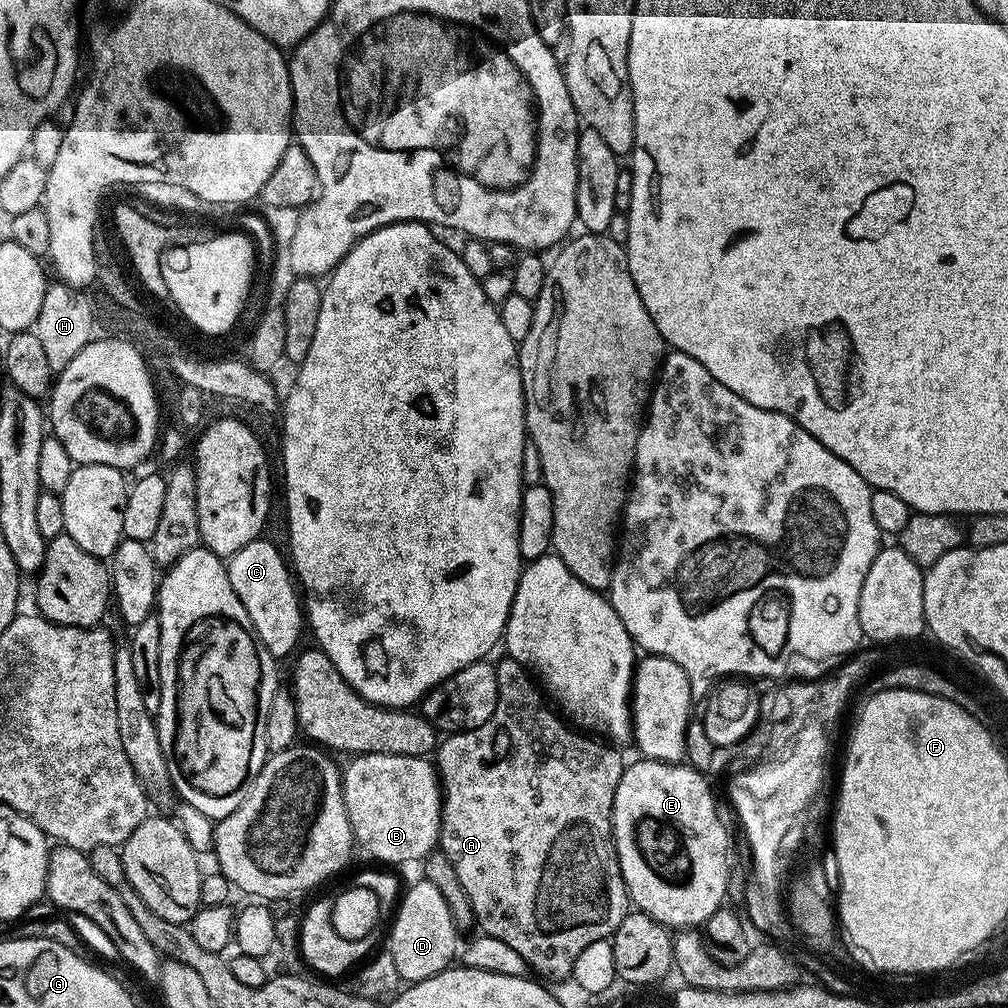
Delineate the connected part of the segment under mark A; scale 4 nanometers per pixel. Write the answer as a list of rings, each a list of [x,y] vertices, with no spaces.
[[[505,655],[503,659],[495,661],[494,664],[498,682],[498,706],[494,714],[490,714],[490,718],[474,730],[445,735],[435,749],[434,764],[438,769],[443,791],[443,812],[438,848],[439,851],[444,852],[446,858],[454,866],[455,873],[458,874],[462,890],[465,891],[469,906],[472,907],[473,921],[477,925],[480,923],[479,931],[486,936],[502,938],[506,946],[511,946],[517,954],[522,954],[529,969],[533,973],[537,972],[535,973],[537,977],[545,976],[545,978],[540,977],[545,981],[564,980],[567,976],[569,979],[573,975],[574,962],[578,962],[578,954],[582,954],[584,948],[591,948],[594,942],[609,939],[622,922],[622,918],[630,911],[628,891],[616,857],[616,843],[612,841],[614,792],[618,790],[618,782],[624,773],[626,760],[620,757],[620,752],[616,749],[619,747],[608,742],[599,744],[598,741],[591,740],[588,737],[591,735],[569,726],[555,711],[552,713],[548,709],[549,701],[542,695],[541,689],[535,683],[532,685],[528,681],[529,669],[510,655]]]

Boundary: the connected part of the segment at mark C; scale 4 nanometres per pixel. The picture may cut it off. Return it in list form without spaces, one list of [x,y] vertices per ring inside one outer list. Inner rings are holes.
[[[267,538],[251,540],[246,546],[242,546],[242,550],[227,557],[226,567],[230,586],[234,586],[238,602],[246,606],[246,614],[250,614],[250,622],[254,622],[254,630],[262,646],[266,646],[266,650],[274,657],[283,658],[293,651],[292,656],[297,651],[296,643],[300,640],[302,600],[293,573],[286,563],[285,553],[274,547]]]

